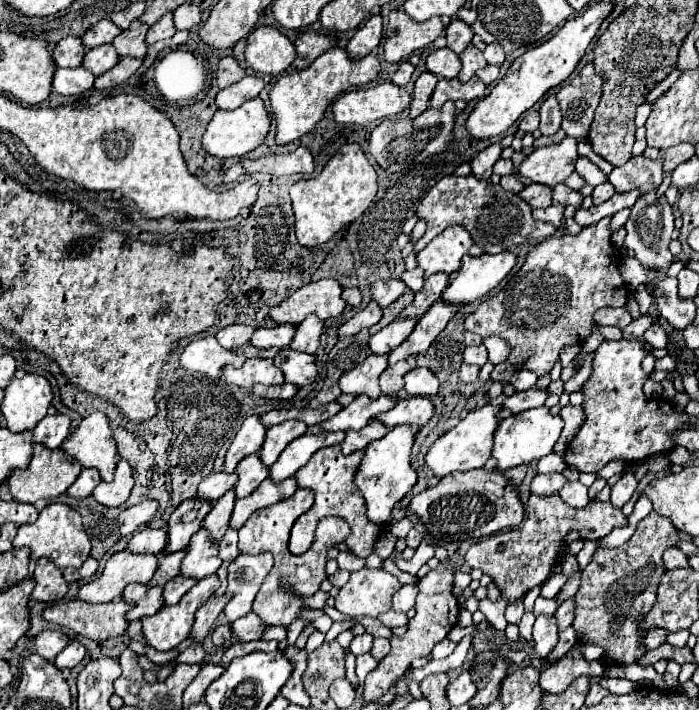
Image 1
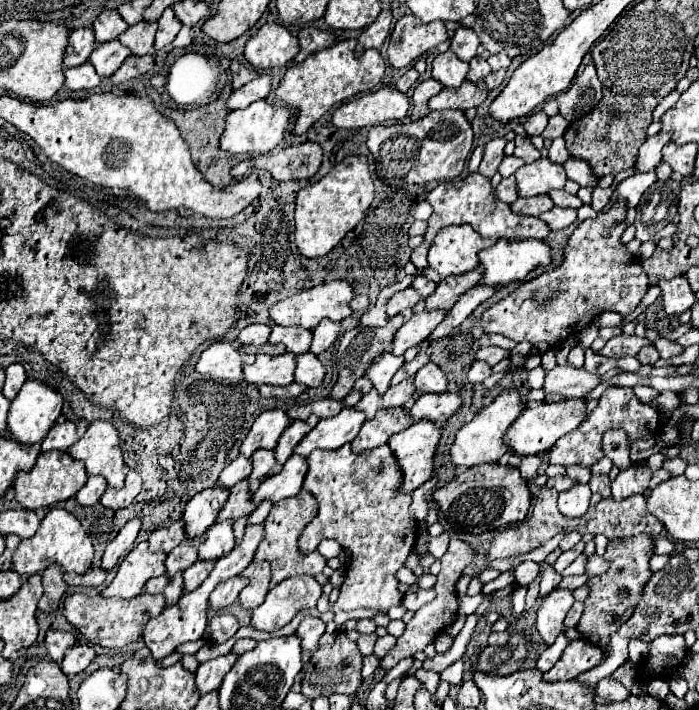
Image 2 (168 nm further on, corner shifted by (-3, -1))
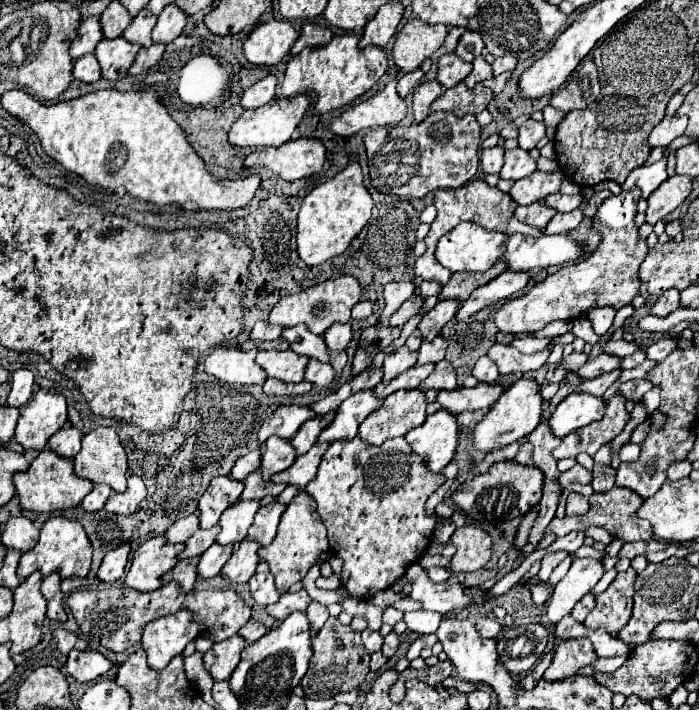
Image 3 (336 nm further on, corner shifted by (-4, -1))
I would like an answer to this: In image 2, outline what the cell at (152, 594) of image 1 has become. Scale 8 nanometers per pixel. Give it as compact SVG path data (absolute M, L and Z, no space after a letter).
M176 573L174 579L166 579L166 585L160 593L164 595L166 605L174 605L182 595L182 573Z

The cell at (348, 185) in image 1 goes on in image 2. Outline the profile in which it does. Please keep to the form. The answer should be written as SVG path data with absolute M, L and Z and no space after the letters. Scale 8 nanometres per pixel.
M348 155L320 181L306 185L296 195L296 247L304 257L322 257L340 239L352 231L364 217L364 211L374 199L374 181L370 177L368 159L362 155Z

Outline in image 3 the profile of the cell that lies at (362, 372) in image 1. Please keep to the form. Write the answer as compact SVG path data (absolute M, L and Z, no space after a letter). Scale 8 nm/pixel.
M405 345L395 349L391 355L385 357L385 363L383 363L383 383L391 381L393 377L397 377L399 373L411 369L413 365L417 363L417 351L409 351Z

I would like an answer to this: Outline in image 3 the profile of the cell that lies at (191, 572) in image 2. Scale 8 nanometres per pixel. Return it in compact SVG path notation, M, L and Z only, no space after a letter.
M213 543L213 545L201 555L201 561L199 561L199 577L201 577L201 579L209 579L209 577L219 575L221 567L227 563L227 559L231 557L231 553L233 553L233 545Z

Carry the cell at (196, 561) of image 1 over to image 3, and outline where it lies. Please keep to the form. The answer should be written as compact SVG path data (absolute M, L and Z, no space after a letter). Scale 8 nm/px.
M237 501L229 509L223 511L221 521L219 521L219 535L217 543L219 545L229 545L229 543L239 543L247 537L247 529L251 527L251 521L259 509L259 501Z

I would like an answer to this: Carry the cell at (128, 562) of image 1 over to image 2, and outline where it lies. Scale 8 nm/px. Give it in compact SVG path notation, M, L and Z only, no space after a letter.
M138 543L118 565L116 577L100 595L120 599L132 599L140 595L148 579L166 575L164 559L166 553L152 553L148 551L146 543Z

